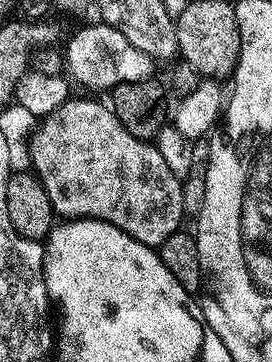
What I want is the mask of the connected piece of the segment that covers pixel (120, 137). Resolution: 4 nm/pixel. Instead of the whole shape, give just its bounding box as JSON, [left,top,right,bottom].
[27,96,185,247]

